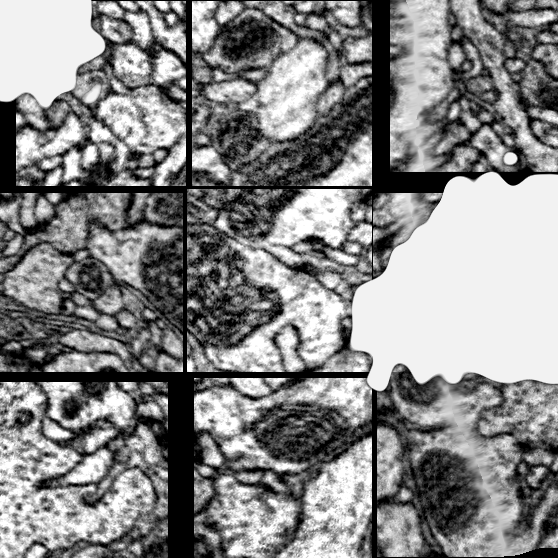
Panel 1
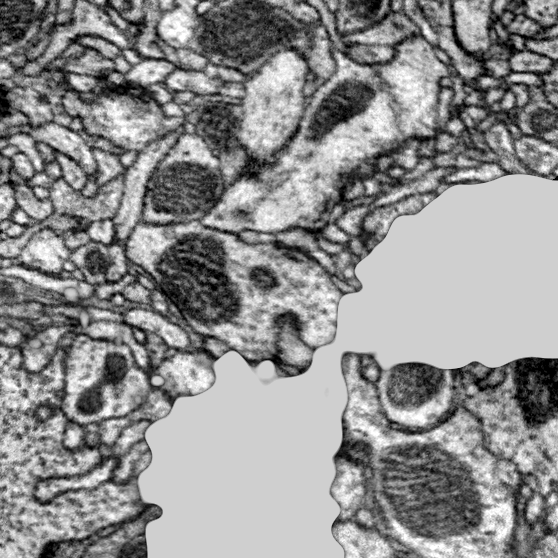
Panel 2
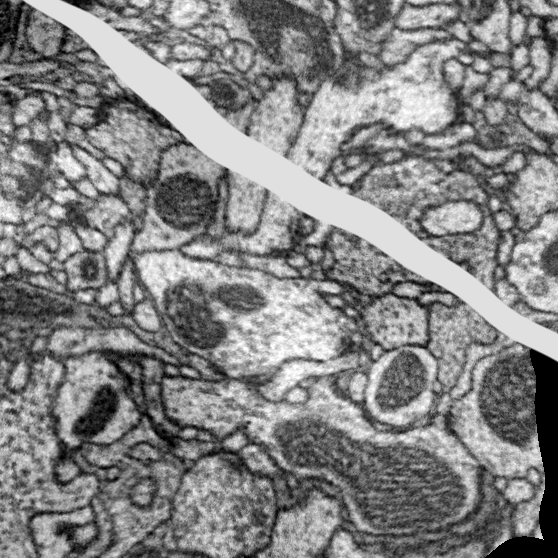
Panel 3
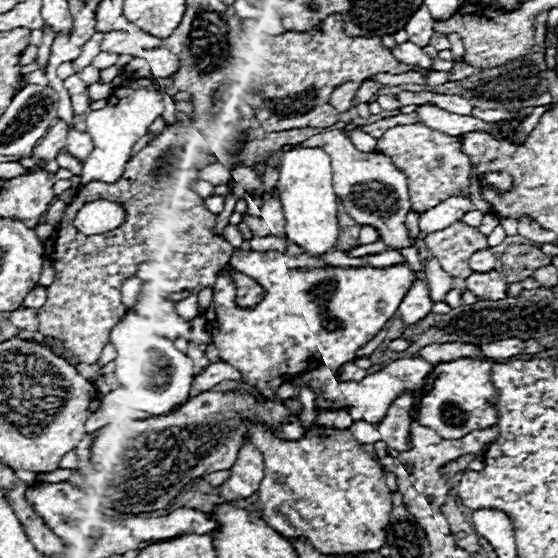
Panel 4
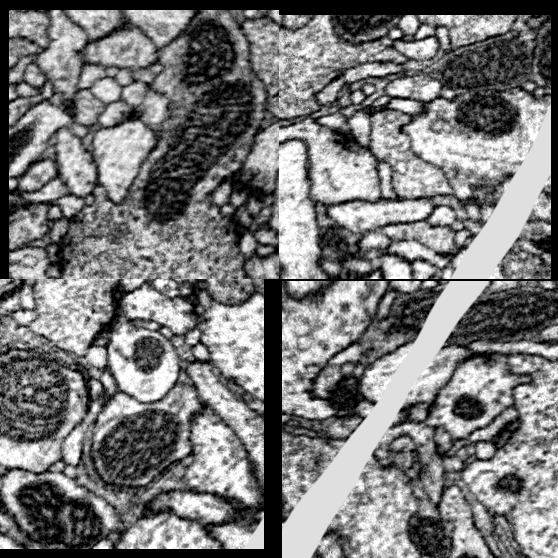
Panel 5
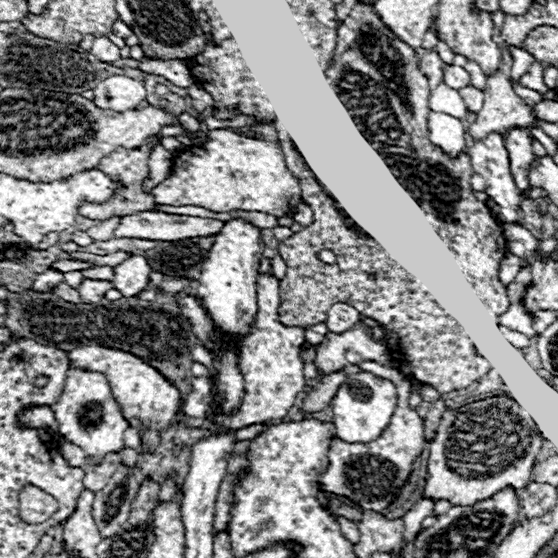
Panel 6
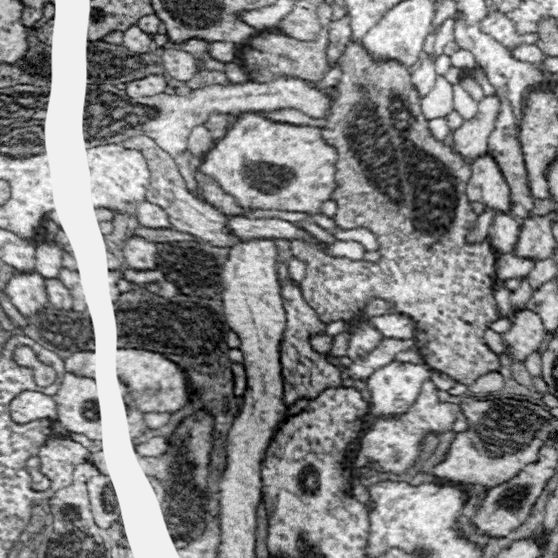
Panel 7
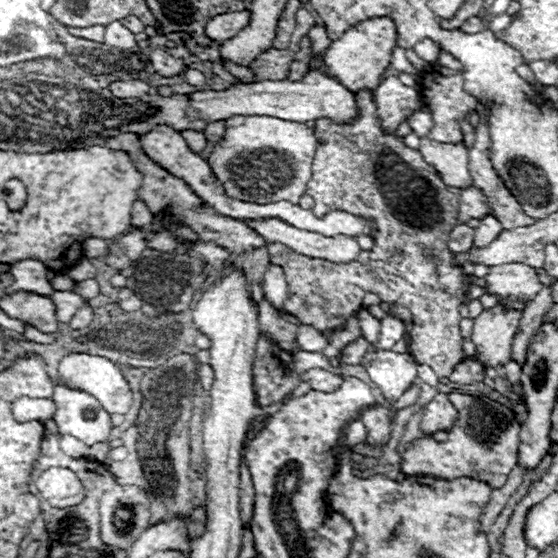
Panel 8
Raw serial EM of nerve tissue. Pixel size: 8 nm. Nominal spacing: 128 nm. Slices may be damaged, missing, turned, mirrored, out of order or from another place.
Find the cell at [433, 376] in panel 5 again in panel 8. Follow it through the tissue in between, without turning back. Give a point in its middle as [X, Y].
[103, 379]

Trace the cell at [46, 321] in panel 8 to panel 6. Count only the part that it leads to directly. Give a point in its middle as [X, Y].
[46, 282]

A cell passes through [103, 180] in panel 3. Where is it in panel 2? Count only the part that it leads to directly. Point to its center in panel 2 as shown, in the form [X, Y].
[71, 143]

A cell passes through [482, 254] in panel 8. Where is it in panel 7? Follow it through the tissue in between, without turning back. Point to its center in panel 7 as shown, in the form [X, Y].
[537, 240]

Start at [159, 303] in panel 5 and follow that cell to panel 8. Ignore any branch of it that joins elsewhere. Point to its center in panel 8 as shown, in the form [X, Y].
[354, 354]

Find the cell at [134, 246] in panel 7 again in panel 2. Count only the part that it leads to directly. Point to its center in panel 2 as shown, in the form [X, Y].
[159, 302]

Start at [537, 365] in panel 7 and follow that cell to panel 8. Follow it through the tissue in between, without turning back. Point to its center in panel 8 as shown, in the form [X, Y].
[513, 370]

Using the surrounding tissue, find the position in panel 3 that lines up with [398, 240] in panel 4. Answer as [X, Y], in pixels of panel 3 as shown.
[163, 238]

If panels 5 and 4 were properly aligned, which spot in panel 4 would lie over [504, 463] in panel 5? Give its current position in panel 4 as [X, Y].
[492, 479]

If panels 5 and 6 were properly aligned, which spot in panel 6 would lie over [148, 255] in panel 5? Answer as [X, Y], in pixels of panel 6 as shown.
[385, 270]

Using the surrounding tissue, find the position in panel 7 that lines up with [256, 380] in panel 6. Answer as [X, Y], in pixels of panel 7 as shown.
[289, 365]

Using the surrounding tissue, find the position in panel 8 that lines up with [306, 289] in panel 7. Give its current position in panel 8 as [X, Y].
[291, 283]

